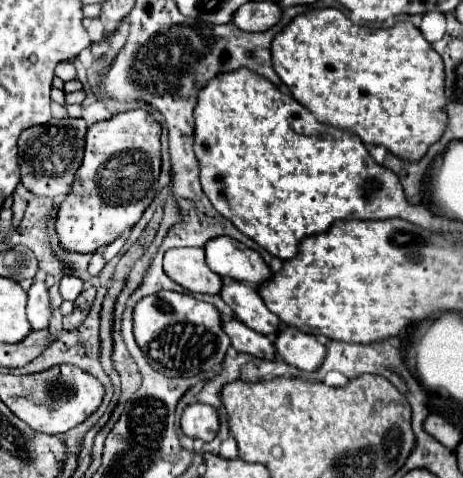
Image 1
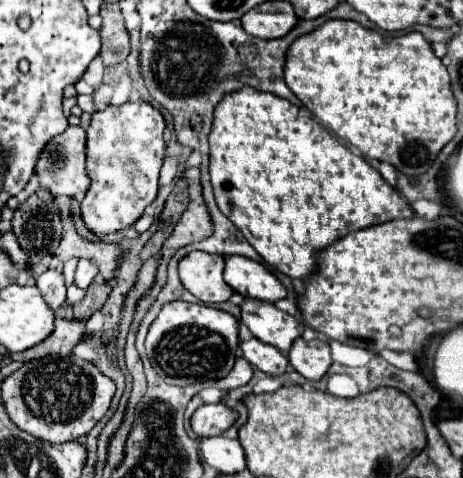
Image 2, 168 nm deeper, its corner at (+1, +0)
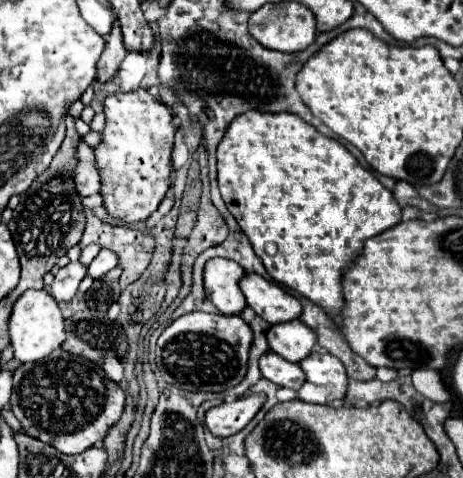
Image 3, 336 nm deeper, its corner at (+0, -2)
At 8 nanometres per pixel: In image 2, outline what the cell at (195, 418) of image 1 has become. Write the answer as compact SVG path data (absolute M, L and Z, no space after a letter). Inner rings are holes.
M224 403L202 405L192 415L192 429L198 437L214 437L230 429L236 419L238 419L238 413L226 407Z

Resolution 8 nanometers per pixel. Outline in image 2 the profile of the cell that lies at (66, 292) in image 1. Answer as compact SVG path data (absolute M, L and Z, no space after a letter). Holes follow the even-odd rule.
M80 259L74 281L76 281L76 285L78 285L80 289L88 289L88 285L92 283L92 279L94 279L96 275L98 275L98 267L96 267L92 261L88 261L88 259Z

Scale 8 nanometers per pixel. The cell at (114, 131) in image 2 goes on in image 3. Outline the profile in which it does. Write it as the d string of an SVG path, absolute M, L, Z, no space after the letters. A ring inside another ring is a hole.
M145 89L135 93L117 91L109 95L103 113L103 139L95 147L103 205L109 217L123 223L145 221L157 209L171 185L171 149L175 137L175 129L171 127L173 113Z

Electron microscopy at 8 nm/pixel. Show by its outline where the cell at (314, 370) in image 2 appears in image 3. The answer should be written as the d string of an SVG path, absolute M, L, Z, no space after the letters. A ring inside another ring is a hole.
M313 349L309 357L299 361L299 367L303 369L309 383L319 387L329 387L331 399L345 397L347 373L343 363L335 355L321 349Z

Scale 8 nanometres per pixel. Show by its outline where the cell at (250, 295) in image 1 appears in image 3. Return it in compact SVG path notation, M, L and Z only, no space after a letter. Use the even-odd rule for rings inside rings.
M299 319L271 325L265 335L271 351L291 363L299 363L299 359L305 359L317 343L315 333Z

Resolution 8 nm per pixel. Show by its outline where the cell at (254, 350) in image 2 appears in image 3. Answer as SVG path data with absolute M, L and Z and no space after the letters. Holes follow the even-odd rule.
M267 351L265 355L261 355L259 369L261 369L265 379L273 381L279 387L299 389L305 381L305 375L297 363L291 363L273 351Z

